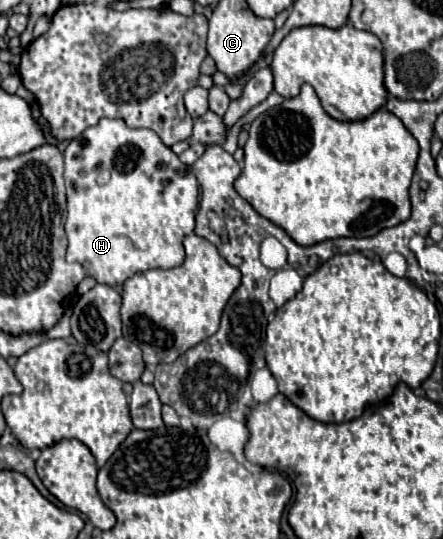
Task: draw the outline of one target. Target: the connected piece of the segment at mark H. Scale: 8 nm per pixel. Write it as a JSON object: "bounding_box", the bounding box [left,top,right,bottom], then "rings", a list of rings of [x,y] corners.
{"bounding_box":[63,119,199,287],"rings":[[[101,119],[95,127],[89,127],[79,137],[71,139],[63,155],[65,155],[65,185],[67,185],[65,233],[67,233],[67,239],[69,239],[69,249],[67,249],[67,261],[69,263],[75,263],[75,261],[81,263],[97,283],[111,285],[111,287],[123,285],[137,271],[171,269],[171,267],[177,267],[177,265],[183,263],[183,259],[185,259],[183,239],[189,233],[193,233],[193,229],[195,229],[195,213],[197,213],[197,205],[199,205],[199,183],[197,183],[191,167],[181,163],[179,157],[167,145],[163,145],[163,141],[159,139],[159,135],[155,131],[151,131],[151,129],[131,129],[131,127],[125,125],[123,119]]]}

